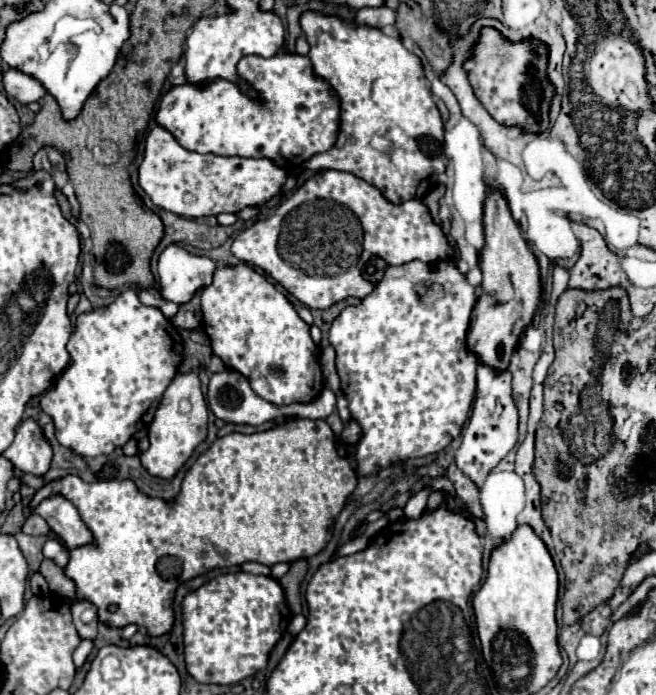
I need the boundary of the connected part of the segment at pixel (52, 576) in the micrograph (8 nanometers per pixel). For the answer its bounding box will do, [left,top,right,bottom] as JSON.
[40,560,76,600]

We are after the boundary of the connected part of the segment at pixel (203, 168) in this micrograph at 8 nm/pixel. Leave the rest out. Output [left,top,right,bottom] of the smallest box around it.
[140,126,286,218]

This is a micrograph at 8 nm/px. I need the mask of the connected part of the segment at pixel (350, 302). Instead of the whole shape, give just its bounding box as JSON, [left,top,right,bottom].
[322,298,360,322]

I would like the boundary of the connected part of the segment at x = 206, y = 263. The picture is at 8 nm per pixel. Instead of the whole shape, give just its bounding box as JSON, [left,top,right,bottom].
[158,246,214,302]

